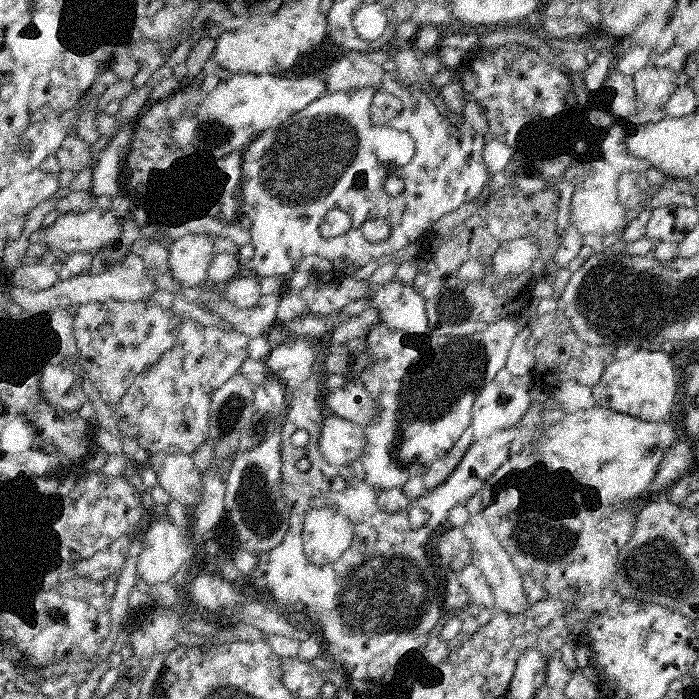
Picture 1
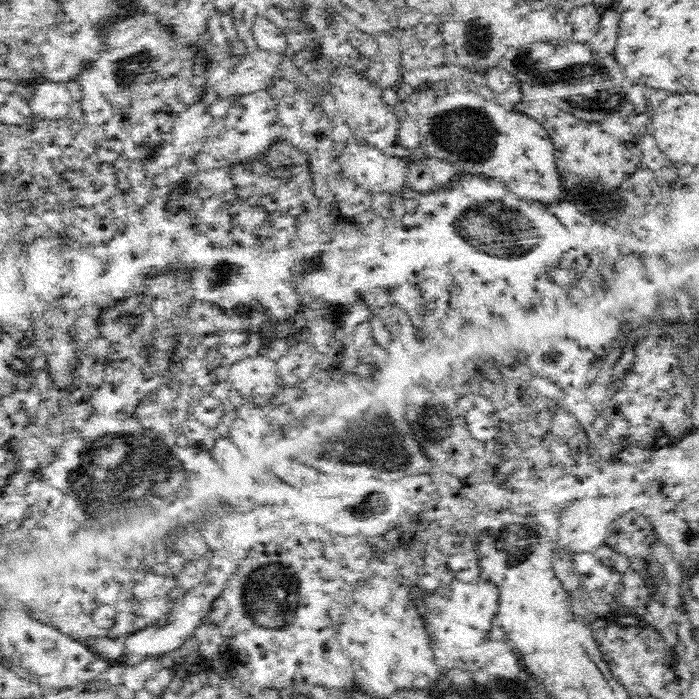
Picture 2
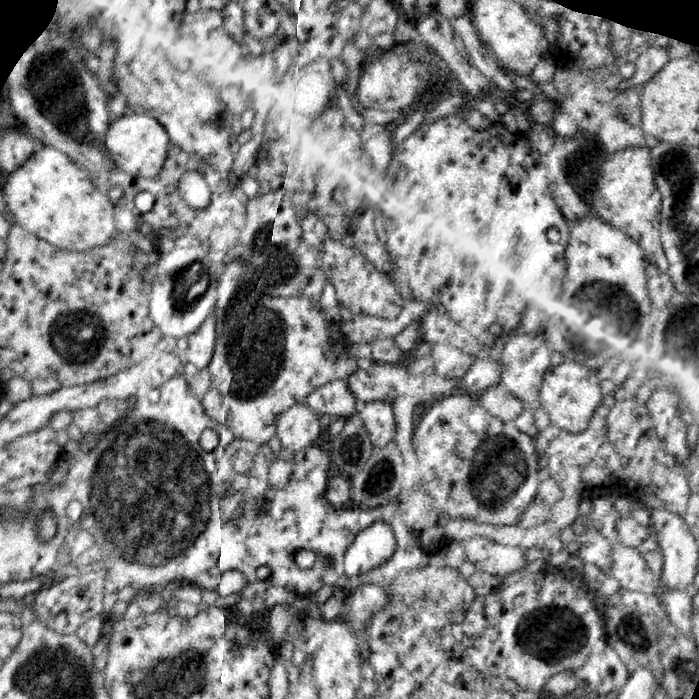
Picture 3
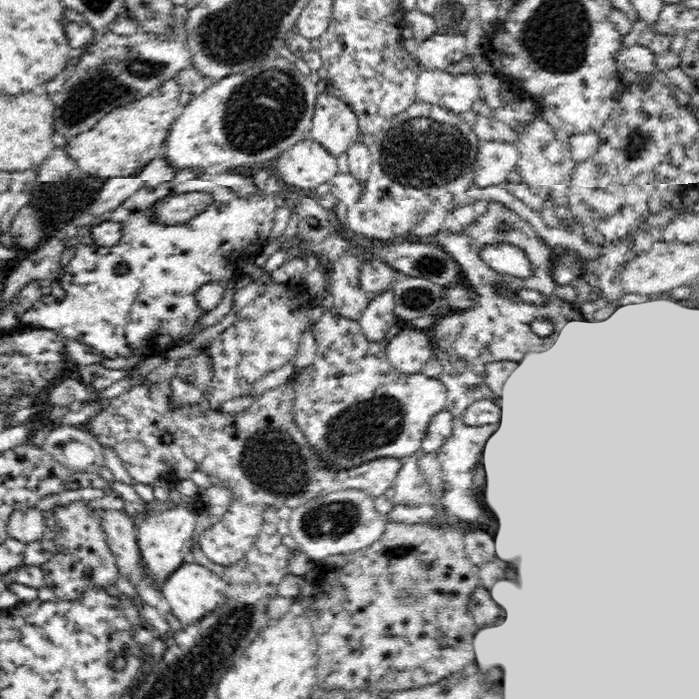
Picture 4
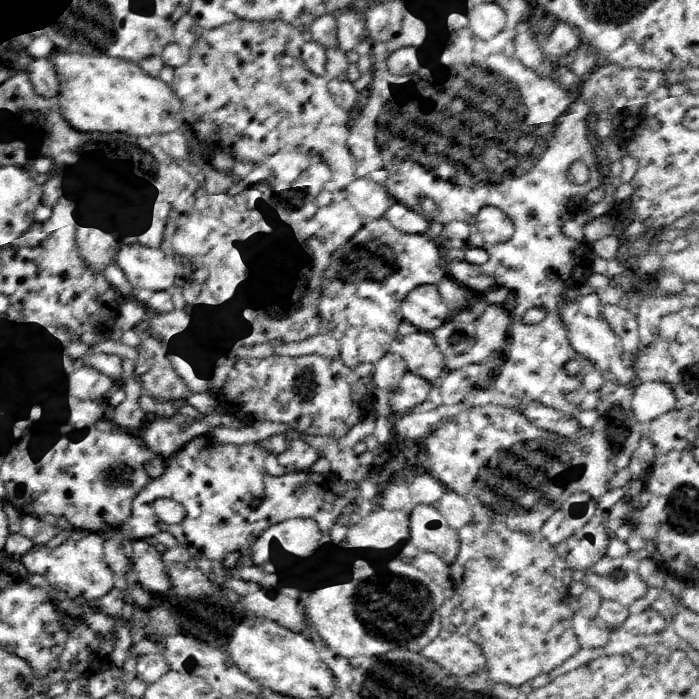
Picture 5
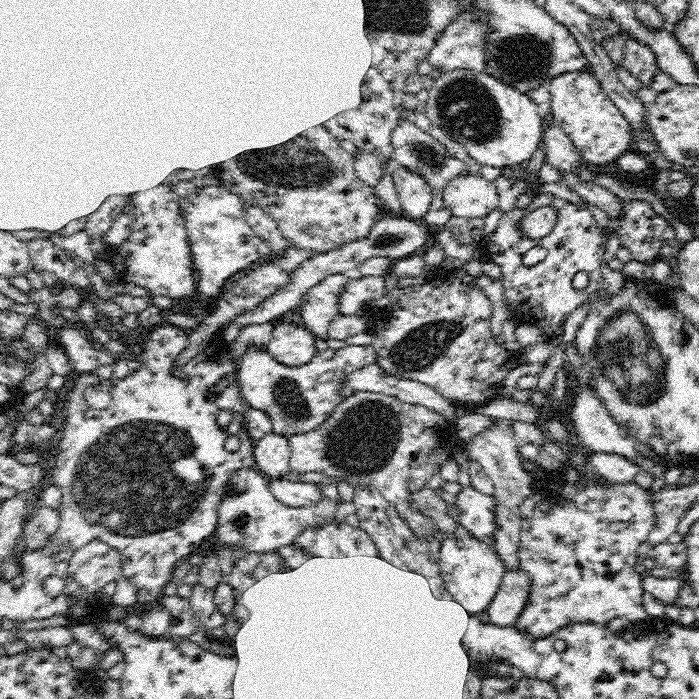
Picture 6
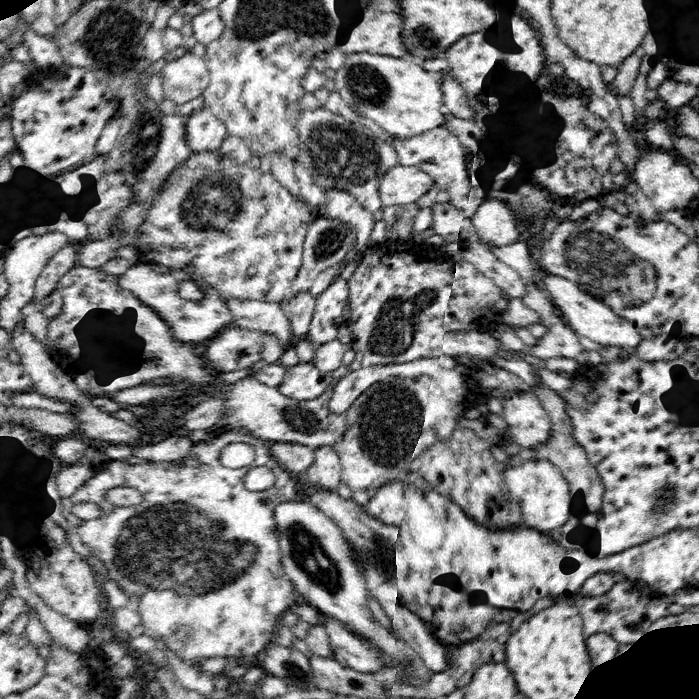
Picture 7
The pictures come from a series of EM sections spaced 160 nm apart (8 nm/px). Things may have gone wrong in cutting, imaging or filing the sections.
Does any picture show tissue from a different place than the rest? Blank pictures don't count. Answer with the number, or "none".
none

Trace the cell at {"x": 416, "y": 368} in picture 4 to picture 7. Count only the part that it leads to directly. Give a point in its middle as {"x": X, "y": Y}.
{"x": 302, "y": 381}

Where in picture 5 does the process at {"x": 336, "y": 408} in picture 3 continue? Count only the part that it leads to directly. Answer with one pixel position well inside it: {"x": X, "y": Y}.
{"x": 419, "y": 353}

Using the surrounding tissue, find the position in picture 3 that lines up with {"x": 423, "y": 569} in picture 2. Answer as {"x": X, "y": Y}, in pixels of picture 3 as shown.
{"x": 150, "y": 202}

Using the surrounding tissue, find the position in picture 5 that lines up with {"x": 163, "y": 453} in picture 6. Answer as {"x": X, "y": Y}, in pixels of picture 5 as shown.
{"x": 481, "y": 152}

